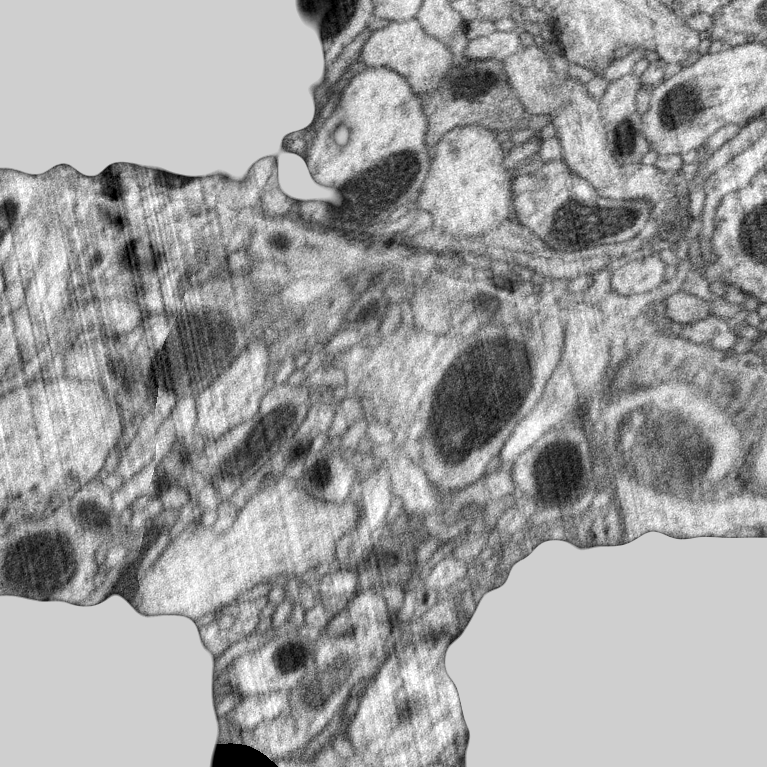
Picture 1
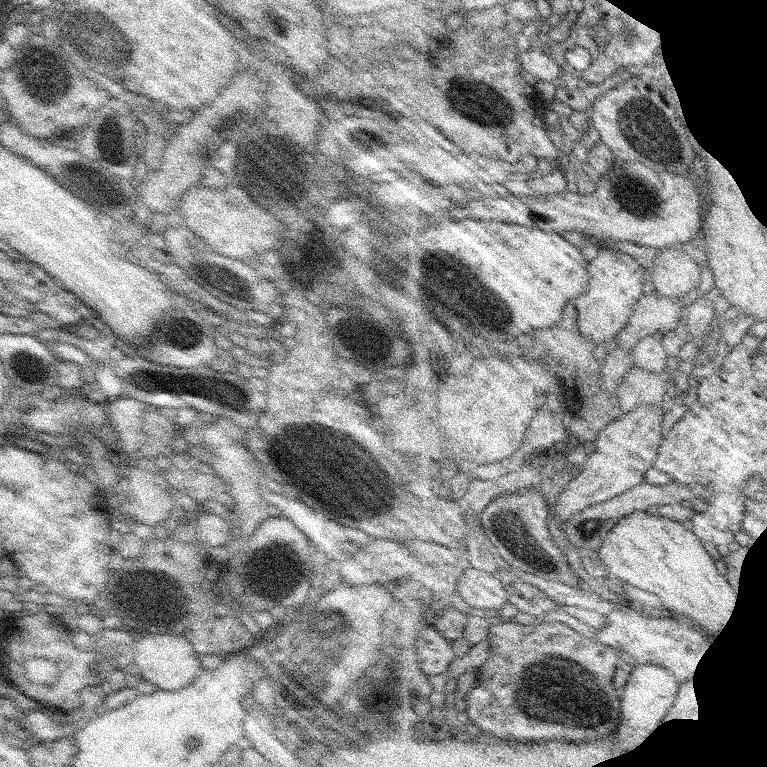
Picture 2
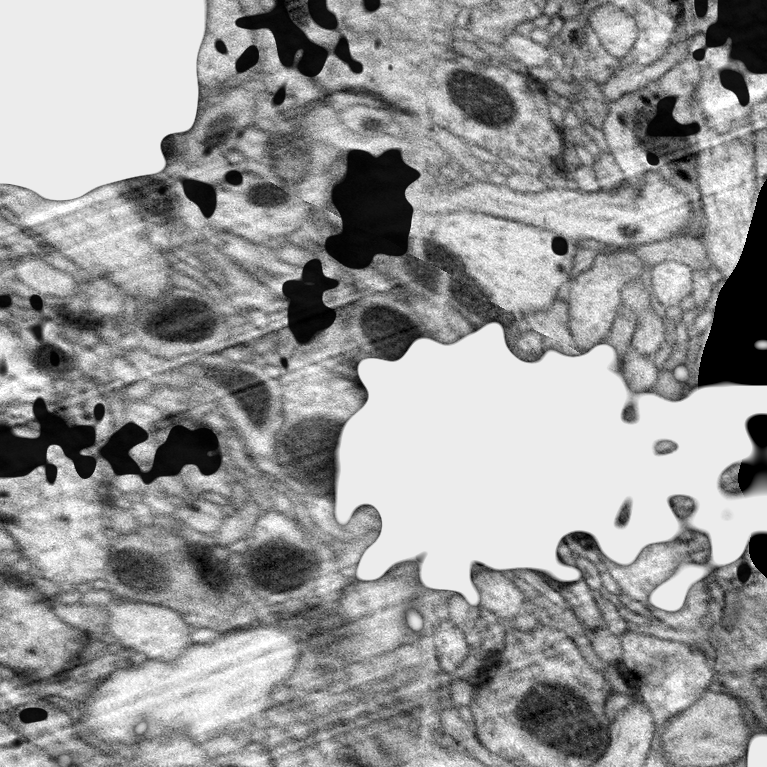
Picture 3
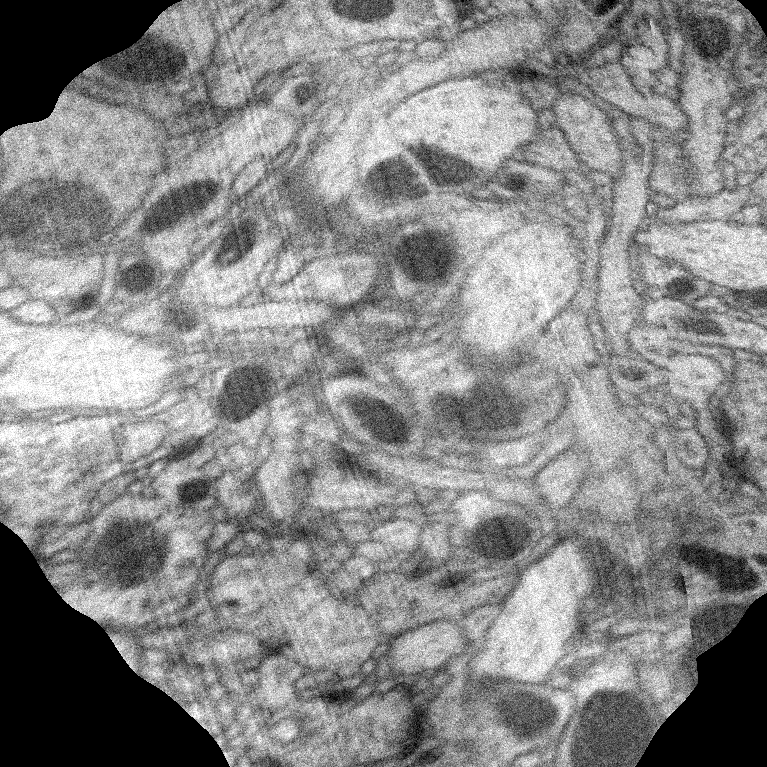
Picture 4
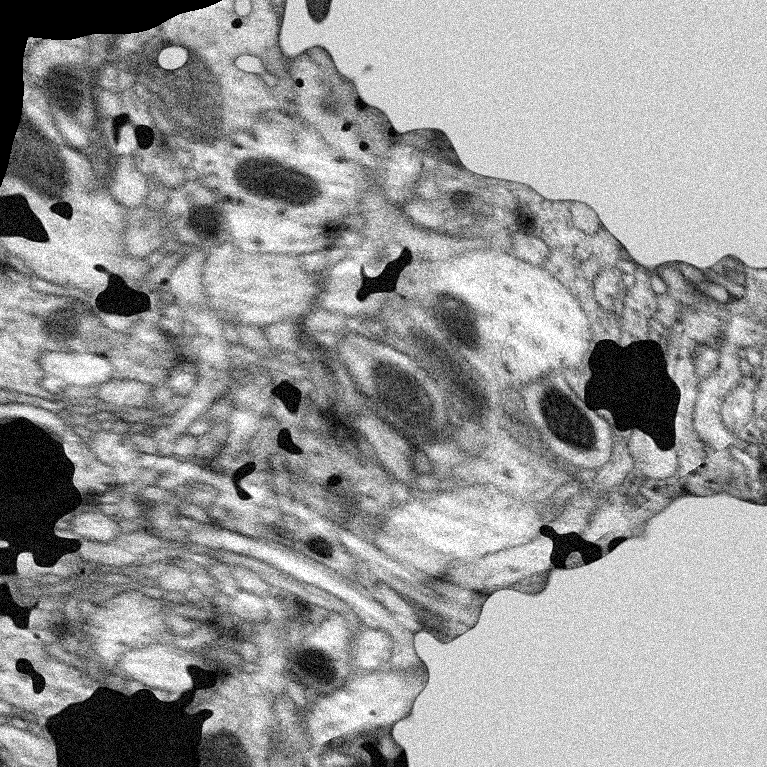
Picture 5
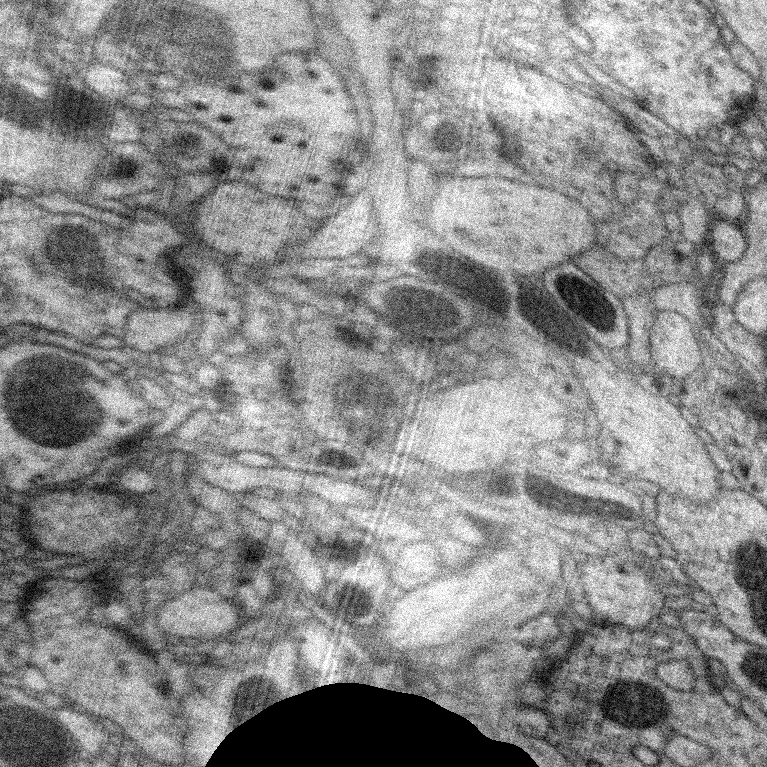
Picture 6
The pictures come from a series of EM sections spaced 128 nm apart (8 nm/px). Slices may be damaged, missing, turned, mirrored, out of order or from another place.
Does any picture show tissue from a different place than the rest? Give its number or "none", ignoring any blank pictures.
none

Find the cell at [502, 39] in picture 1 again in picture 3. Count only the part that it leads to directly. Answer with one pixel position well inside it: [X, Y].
[651, 336]

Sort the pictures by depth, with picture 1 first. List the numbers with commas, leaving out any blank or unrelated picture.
1, 2, 3, 4, 5, 6

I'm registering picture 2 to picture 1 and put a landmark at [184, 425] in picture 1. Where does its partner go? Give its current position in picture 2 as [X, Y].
[195, 184]

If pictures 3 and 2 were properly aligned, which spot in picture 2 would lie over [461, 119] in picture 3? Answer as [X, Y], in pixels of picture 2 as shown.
[458, 128]

